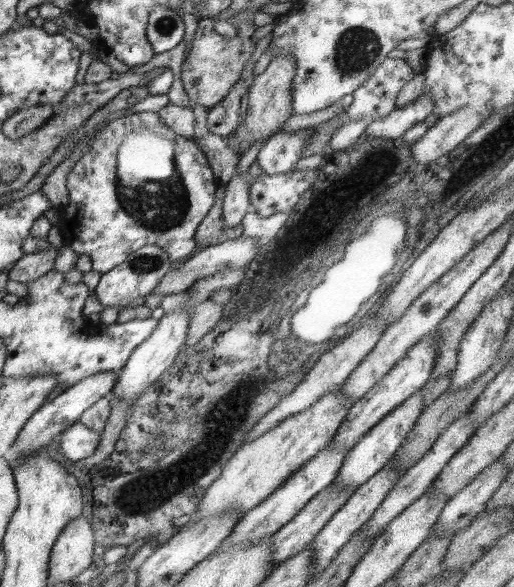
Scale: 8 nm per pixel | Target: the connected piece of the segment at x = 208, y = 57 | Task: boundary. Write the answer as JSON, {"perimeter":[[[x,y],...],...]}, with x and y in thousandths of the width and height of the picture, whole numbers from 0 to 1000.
{"perimeter":[[[391,31],[385,36],[383,51],[372,70],[368,95],[354,111],[352,135],[374,177],[397,179],[411,186],[422,179],[449,150],[469,135],[473,111],[496,83],[494,66],[455,61],[434,65],[414,53],[416,34]]]}

